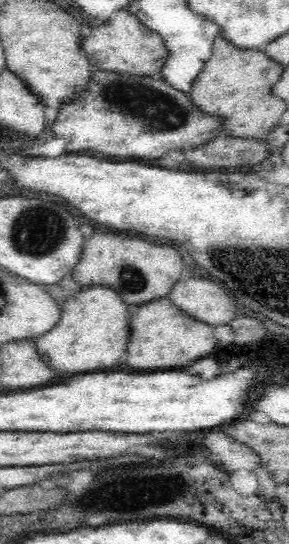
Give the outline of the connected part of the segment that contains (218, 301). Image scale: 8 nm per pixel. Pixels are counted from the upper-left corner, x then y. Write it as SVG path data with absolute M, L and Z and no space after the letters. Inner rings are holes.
M203 278L175 282L169 298L183 312L205 324L211 324L212 327L229 325L231 320L237 318L237 306L233 304L231 297L217 284Z

